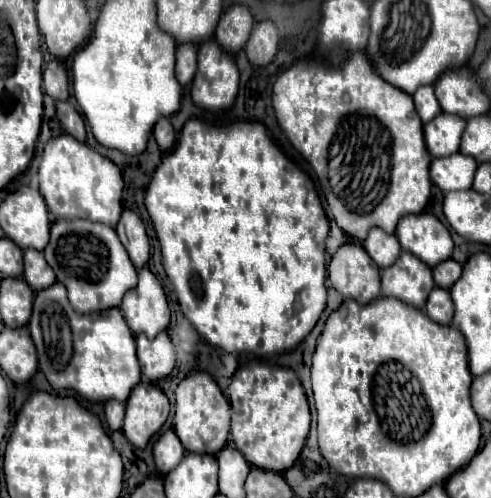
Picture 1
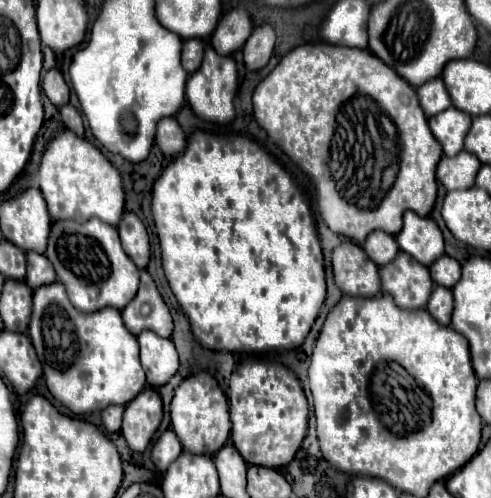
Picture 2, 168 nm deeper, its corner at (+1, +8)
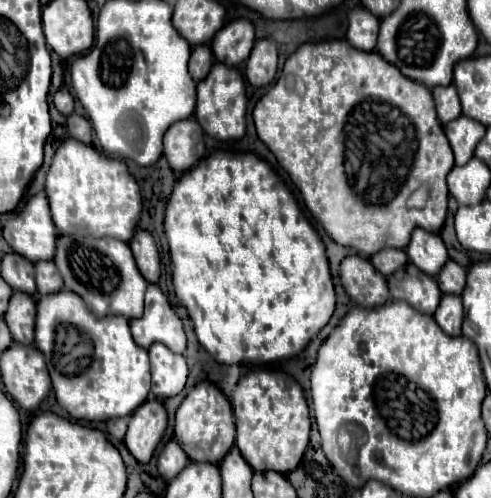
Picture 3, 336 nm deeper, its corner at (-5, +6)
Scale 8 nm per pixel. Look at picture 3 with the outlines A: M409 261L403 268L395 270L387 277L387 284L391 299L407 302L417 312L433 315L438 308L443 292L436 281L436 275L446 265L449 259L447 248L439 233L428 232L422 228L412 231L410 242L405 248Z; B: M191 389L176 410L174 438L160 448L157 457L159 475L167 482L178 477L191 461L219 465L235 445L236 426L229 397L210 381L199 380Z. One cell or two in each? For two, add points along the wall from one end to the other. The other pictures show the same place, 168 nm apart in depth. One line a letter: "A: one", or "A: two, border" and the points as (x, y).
A: two, border (409, 261), (411, 260), (423, 272), (435, 277)
B: two, border (173, 439), (182, 450), (190, 461)

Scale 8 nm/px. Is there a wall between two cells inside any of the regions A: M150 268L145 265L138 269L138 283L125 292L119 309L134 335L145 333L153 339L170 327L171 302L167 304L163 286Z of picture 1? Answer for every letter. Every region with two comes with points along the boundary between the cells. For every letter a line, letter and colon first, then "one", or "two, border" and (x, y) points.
A: one

